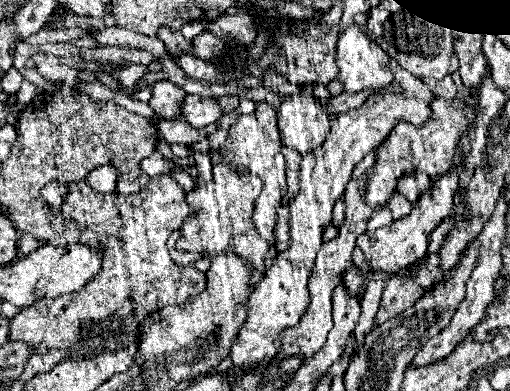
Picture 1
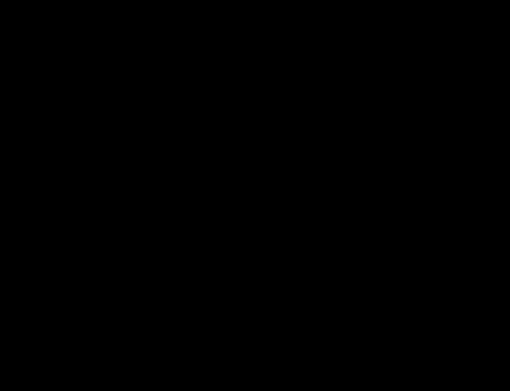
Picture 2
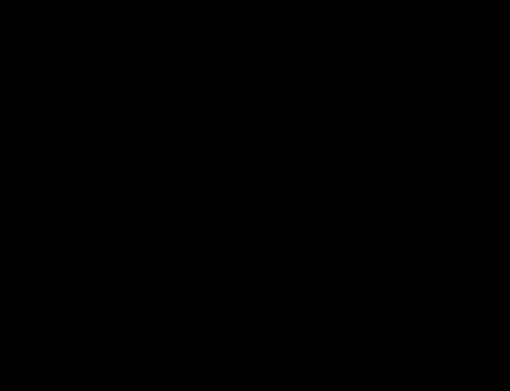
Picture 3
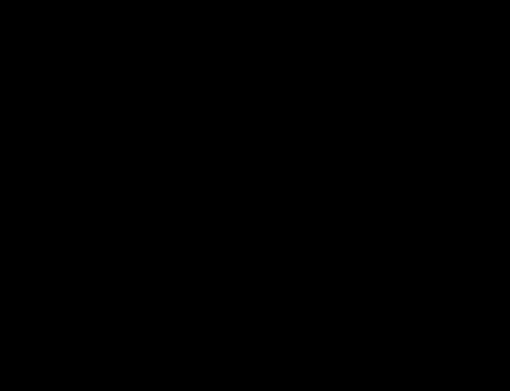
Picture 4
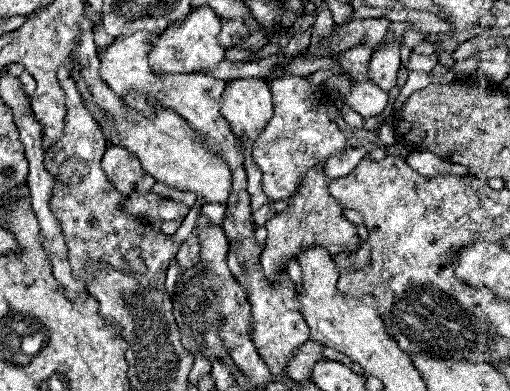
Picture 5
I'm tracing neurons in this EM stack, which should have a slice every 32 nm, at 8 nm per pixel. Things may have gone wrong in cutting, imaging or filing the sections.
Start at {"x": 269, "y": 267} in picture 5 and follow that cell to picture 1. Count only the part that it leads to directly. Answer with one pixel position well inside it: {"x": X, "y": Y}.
{"x": 221, "y": 222}

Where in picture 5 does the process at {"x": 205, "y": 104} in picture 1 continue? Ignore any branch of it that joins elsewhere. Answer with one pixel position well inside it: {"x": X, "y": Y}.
{"x": 369, "y": 101}

